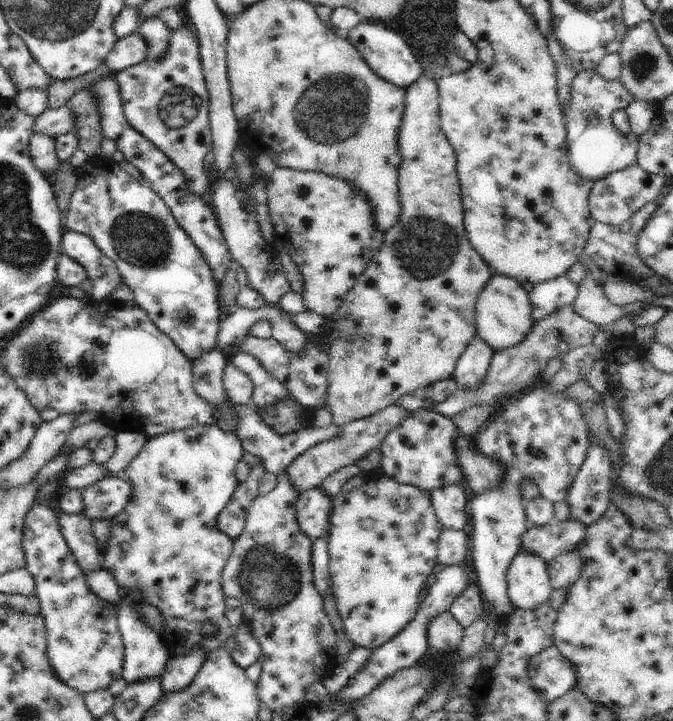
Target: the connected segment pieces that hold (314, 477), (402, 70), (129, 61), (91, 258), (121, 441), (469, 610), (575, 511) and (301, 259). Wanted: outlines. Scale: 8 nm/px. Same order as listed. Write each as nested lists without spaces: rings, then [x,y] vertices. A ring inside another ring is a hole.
[[[390,405],[388,408],[374,413],[372,416],[356,419],[354,422],[348,423],[346,426],[341,426],[340,436],[332,438],[328,442],[322,442],[314,448],[310,448],[301,454],[288,466],[286,472],[288,473],[288,480],[292,483],[292,486],[298,490],[299,493],[320,487],[320,484],[328,478],[328,475],[344,466],[350,466],[358,458],[364,458],[370,450],[379,448],[380,444],[384,442],[384,438],[396,428],[400,426],[400,422],[408,416],[410,412],[404,410],[404,408]]]
[[[361,20],[358,26],[354,26],[345,34],[347,41],[358,50],[358,54],[368,64],[368,68],[374,74],[378,74],[382,80],[388,80],[394,86],[406,90],[424,74],[422,65],[416,60],[416,54],[410,50],[408,43],[404,42],[404,38],[400,34],[396,34],[395,30],[390,30],[384,23]]]
[[[137,31],[124,38],[117,39],[108,56],[104,58],[103,65],[111,73],[117,74],[121,70],[136,66],[140,61],[143,61],[146,52],[148,52],[148,46],[146,46],[142,35]]]
[[[64,230],[61,252],[84,268],[87,278],[96,284],[97,299],[106,295],[109,287],[116,288],[116,284],[123,282],[116,264],[96,246],[91,236]]]
[[[133,429],[130,431],[120,431],[115,434],[116,448],[112,458],[103,464],[110,475],[119,476],[125,468],[140,454],[144,444],[148,442],[146,431]]]
[[[470,582],[466,590],[456,596],[448,611],[464,628],[470,626],[478,617],[485,616],[487,608],[477,582]]]
[[[591,442],[587,457],[578,471],[566,502],[570,506],[570,520],[592,526],[604,516],[612,503],[609,500],[612,460],[604,444]]]
[[[276,167],[266,192],[277,245],[290,254],[304,278],[307,310],[332,316],[384,244],[386,232],[376,228],[366,194],[344,178],[286,167]]]

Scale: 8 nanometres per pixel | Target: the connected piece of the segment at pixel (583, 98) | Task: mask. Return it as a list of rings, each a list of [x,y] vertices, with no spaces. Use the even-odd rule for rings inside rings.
[[[595,70],[576,74],[570,88],[568,108],[563,112],[568,160],[576,174],[595,183],[636,163],[638,137],[632,132],[622,134],[611,120],[612,113],[628,108],[635,100],[619,78],[607,81]]]

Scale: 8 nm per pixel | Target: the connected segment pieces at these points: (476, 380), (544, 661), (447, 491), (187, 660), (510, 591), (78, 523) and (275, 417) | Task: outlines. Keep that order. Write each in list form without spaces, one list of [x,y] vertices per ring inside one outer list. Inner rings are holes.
[[[478,336],[472,338],[472,342],[458,359],[452,376],[456,380],[458,390],[477,391],[480,388],[494,353],[493,348],[480,340]]]
[[[552,645],[531,658],[528,664],[530,685],[548,704],[576,687],[575,668]]]
[[[446,486],[431,492],[432,508],[445,529],[464,530],[469,520],[470,493],[465,486]]]
[[[200,647],[188,652],[186,656],[171,656],[164,674],[160,677],[162,696],[186,690],[196,678],[206,659],[206,652],[202,652]]]
[[[520,549],[518,554],[514,555],[514,560],[506,573],[507,595],[513,606],[522,610],[536,610],[536,607],[549,602],[550,593],[553,591],[550,586],[550,575],[548,574],[547,563],[526,550]]]
[[[59,512],[58,524],[60,524],[60,532],[62,532],[68,548],[72,550],[81,572],[88,576],[96,570],[102,570],[103,567],[98,564],[101,551],[96,538],[94,538],[91,519],[86,518],[83,513]]]
[[[288,396],[284,398],[282,402],[276,402],[274,406],[268,406],[268,408],[258,408],[258,417],[262,418],[262,424],[266,424],[268,428],[272,428],[276,434],[280,436],[288,436],[288,434],[294,434],[294,432],[300,432],[300,430],[306,430],[310,426],[311,413],[302,406],[294,397]]]

